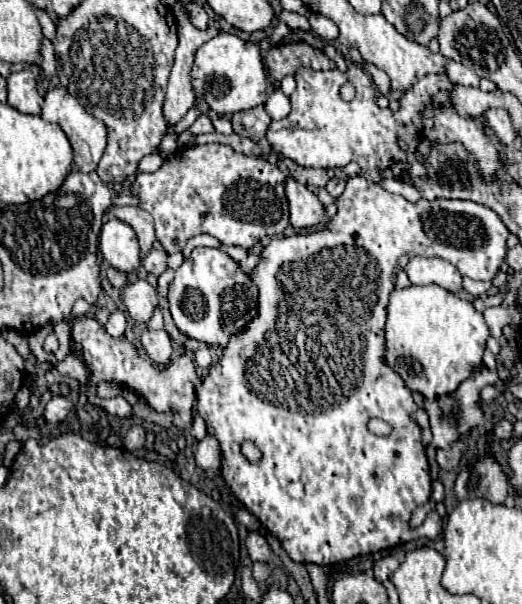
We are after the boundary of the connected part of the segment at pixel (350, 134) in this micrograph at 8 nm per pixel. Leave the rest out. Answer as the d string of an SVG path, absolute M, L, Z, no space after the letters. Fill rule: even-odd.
M349 65L345 77L339 69L329 71L313 71L313 69L299 69L295 75L297 89L289 97L291 99L291 113L285 119L271 121L267 129L267 141L273 151L281 153L283 157L303 165L303 167L323 167L335 169L345 167L349 161L357 161L361 165L361 175L369 181L379 179L405 179L409 173L407 153L399 147L399 137L407 143L411 151L417 153L417 159L423 161L425 153L429 153L429 143L433 141L461 141L475 157L481 161L481 169L485 173L493 173L493 169L501 169L503 159L489 143L483 129L477 127L475 119L471 117L457 117L453 109L429 109L425 111L425 101L433 97L439 89L451 89L453 83L447 75L429 75L421 77L413 89L405 91L399 101L399 111L393 113L391 109L381 109L375 103L375 89L369 85L369 75L363 71L361 65ZM343 79L355 85L357 97L349 103L343 103L339 97L339 89L343 87ZM423 135L429 137L429 143L419 141Z

